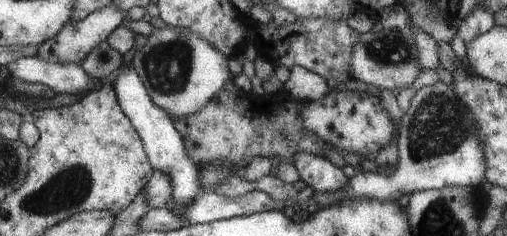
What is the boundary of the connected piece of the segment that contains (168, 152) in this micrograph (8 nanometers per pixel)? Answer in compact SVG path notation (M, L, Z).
M131 65L121 67L110 83L116 98L120 104L121 111L131 120L132 126L136 128L137 135L143 140L143 148L151 163L153 173L159 170L166 173L171 180L172 194L169 199L168 208L178 216L183 205L194 199L195 195L203 192L199 179L199 167L188 156L184 148L183 137L176 130L168 112L152 102L147 88L137 71Z

